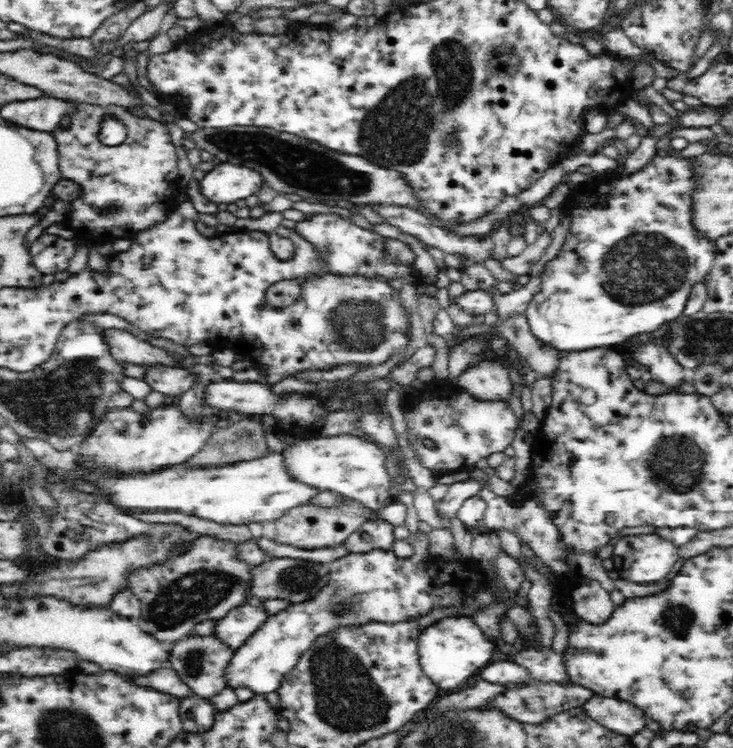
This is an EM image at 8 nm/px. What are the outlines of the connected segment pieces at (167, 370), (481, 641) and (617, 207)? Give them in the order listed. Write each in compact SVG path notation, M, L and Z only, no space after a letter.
M156 363L153 365L143 365L142 378L148 386L152 386L155 391L168 395L173 399L178 398L192 384L193 374L183 367L176 365L166 365Z
M469 616L446 617L434 621L421 631L418 639L419 665L424 675L443 693L458 686L476 670L490 662L494 644Z
M658 150L657 154L652 157L652 160L646 166L642 167L638 172L630 174L630 176L595 176L592 180L587 180L583 184L580 184L580 186L570 187L568 199L564 203L566 210L570 210L572 215L572 222L566 235L566 240L558 256L546 264L542 284L540 284L540 292L533 296L524 314L527 326L530 329L530 335L535 340L561 352L578 352L582 348L612 346L612 344L628 340L634 334L656 330L666 320L677 319L682 314L686 299L688 298L687 294L691 291L692 285L695 282L703 282L703 278L710 272L712 262L714 262L715 251L714 242L706 241L696 235L690 225L690 191L693 188L693 179L691 178L693 172L690 168L691 162L689 162L688 158L668 156L665 154L665 151Z

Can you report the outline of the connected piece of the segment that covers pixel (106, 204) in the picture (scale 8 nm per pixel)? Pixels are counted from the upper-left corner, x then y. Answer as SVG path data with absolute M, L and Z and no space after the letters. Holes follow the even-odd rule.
M77 102L74 104L74 112L70 116L70 126L60 124L51 133L57 142L61 178L72 180L79 186L79 196L71 203L72 210L68 215L68 222L81 240L133 240L133 235L144 232L151 225L160 224L166 220L170 213L167 212L166 206L179 191L177 182L180 180L176 144L172 142L168 126L152 118L136 117L128 109L117 104L101 105ZM103 114L112 114L124 122L127 130L124 142L114 146L102 144L98 131Z

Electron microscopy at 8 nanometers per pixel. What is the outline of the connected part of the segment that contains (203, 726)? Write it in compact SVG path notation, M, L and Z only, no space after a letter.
M192 693L180 698L180 717L183 731L204 732L214 724L216 713L209 700Z

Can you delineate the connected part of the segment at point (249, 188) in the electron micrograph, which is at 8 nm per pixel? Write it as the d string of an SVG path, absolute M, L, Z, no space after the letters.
M220 161L200 180L200 194L216 205L221 202L229 205L258 192L260 184L262 176L252 168Z

